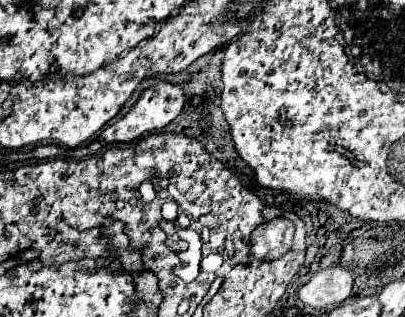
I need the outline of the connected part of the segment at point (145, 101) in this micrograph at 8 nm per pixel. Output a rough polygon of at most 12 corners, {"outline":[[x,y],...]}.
{"outline":[[154,78],[136,104],[102,132],[132,142],[182,112],[182,88]]}

